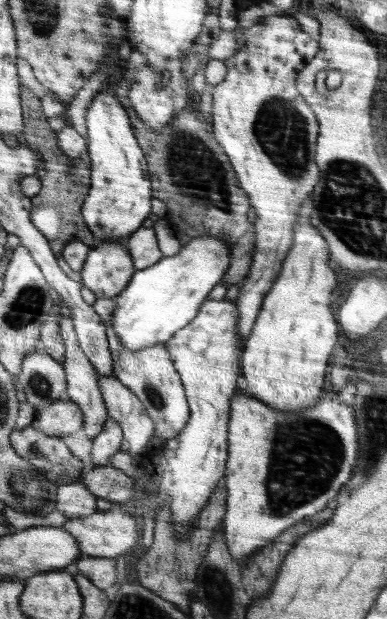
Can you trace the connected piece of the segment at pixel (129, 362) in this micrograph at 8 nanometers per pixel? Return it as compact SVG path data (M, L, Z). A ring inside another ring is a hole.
M97 298L93 309L101 316L106 326L109 352L113 360L113 375L124 386L127 386L145 407L146 413L153 420L155 434L167 441L177 438L189 419L189 405L185 396L185 388L180 376L170 360L170 353L166 352L164 343L150 346L144 350L126 350L114 334L112 313L105 309L104 298Z

